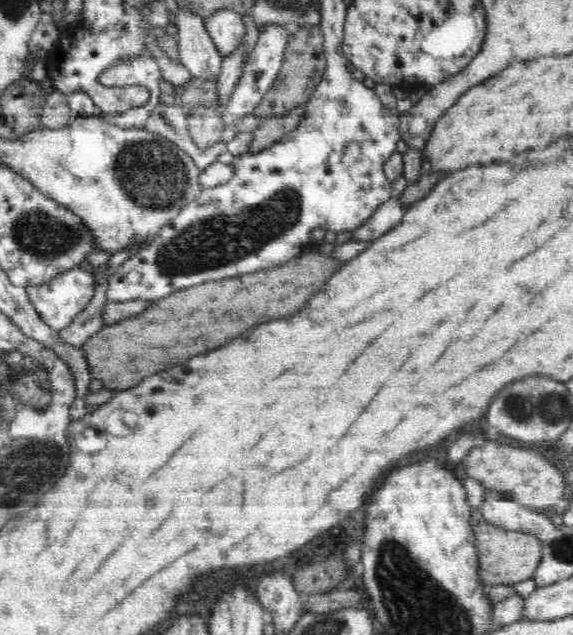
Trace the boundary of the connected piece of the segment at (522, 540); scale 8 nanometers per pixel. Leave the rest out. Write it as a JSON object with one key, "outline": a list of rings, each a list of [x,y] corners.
{"outline":[[[481,522],[474,526],[477,536],[478,561],[480,562],[481,582],[490,585],[513,585],[527,581],[533,576],[543,557],[540,539],[523,531],[510,531],[491,523]]]}

